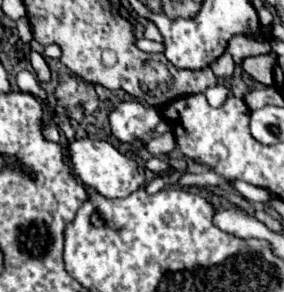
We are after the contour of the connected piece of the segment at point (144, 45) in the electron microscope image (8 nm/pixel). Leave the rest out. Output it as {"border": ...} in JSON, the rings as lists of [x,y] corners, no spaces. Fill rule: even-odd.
{"border":[[[141,38],[137,39],[135,44],[140,50],[148,53],[164,53],[165,51],[165,45],[163,42],[160,43]]]}

